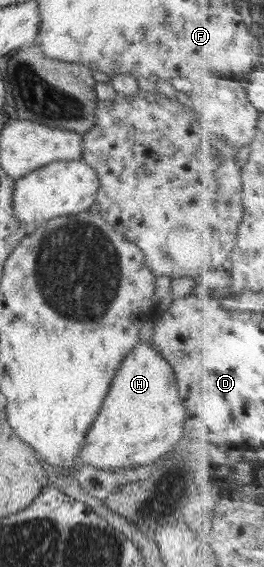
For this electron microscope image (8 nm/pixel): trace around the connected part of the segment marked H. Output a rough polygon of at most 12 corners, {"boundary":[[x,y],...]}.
{"boundary":[[140,341],[78,460],[153,464],[184,438],[173,368]]}

